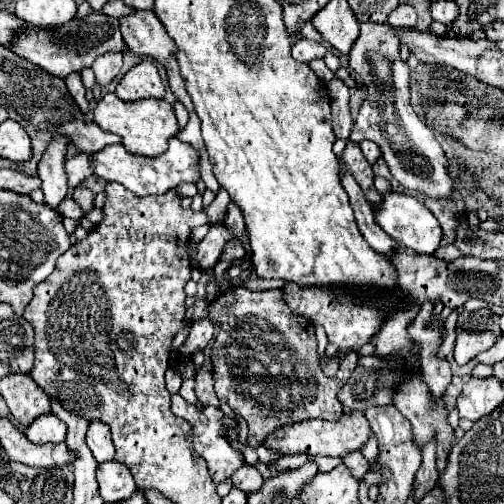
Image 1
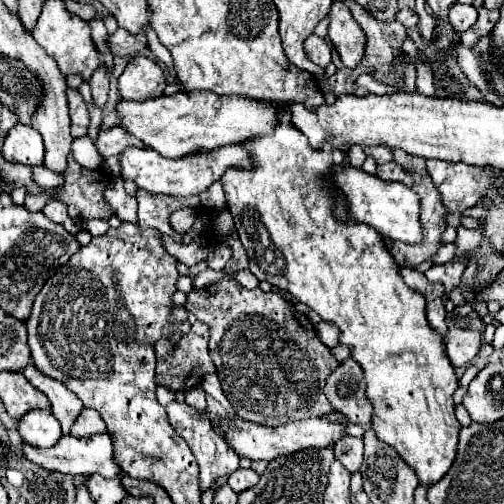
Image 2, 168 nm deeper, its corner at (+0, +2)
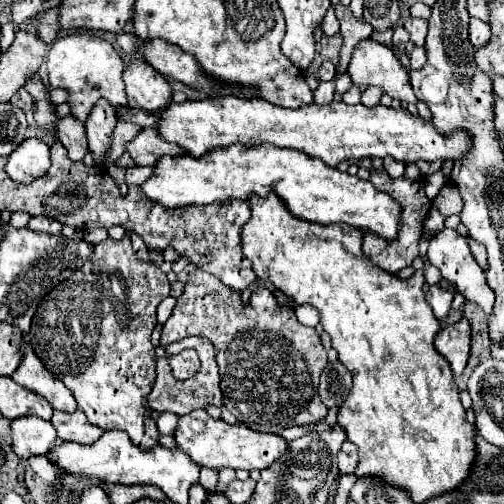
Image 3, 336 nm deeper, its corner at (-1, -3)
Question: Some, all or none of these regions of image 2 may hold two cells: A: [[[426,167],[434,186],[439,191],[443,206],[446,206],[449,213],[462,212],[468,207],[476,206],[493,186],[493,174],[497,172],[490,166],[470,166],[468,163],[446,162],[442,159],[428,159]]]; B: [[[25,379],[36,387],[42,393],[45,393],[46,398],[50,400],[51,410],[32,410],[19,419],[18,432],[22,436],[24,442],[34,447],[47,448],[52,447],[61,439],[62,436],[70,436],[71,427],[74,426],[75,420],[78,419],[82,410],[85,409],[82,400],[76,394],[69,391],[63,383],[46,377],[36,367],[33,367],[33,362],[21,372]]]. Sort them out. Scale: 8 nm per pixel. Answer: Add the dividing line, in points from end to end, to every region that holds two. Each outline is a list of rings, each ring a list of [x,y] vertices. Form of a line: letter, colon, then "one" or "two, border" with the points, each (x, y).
A: one
B: two, border (51, 410), (51, 413), (60, 425), (63, 435)

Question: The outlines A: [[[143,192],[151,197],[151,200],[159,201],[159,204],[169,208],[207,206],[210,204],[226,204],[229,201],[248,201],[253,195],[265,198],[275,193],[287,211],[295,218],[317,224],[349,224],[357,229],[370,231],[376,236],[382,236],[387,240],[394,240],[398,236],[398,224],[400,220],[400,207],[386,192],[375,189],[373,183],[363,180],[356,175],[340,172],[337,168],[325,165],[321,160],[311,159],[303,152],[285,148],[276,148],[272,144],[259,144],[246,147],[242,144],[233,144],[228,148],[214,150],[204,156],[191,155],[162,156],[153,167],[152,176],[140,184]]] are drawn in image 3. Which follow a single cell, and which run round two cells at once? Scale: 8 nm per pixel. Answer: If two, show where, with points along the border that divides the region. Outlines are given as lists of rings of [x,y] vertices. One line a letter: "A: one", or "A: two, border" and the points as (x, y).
A: one

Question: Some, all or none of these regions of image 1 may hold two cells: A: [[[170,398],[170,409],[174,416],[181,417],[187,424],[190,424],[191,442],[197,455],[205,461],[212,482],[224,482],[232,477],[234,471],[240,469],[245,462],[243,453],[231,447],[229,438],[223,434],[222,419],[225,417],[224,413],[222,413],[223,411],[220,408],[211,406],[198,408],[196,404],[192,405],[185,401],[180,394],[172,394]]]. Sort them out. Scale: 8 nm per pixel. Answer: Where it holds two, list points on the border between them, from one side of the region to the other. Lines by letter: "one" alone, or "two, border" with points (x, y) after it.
A: one

